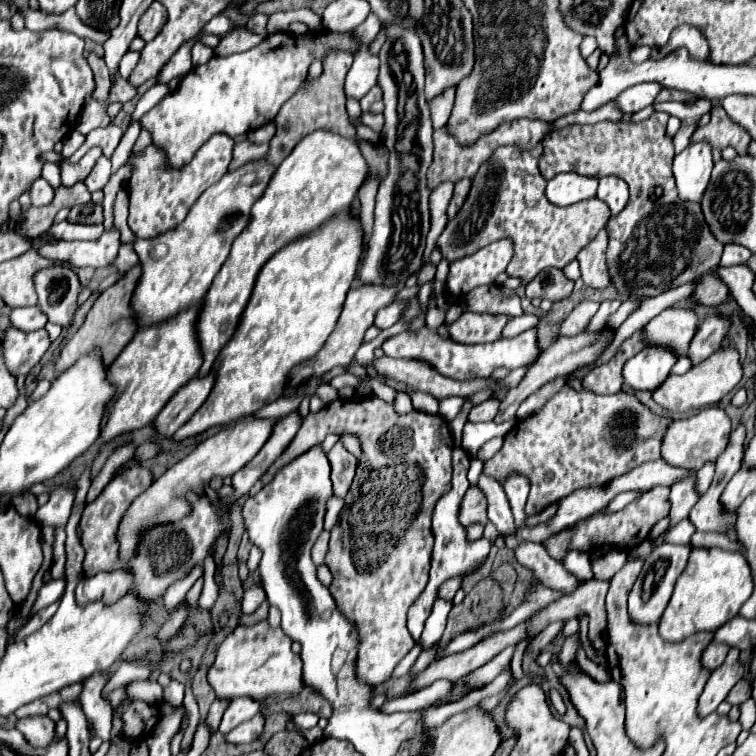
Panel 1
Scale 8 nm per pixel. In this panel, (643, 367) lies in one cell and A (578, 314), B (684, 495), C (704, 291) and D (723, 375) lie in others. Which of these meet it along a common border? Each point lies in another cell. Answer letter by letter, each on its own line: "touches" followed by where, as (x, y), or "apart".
A: apart
B: apart
C: apart
D: touches (661, 384)

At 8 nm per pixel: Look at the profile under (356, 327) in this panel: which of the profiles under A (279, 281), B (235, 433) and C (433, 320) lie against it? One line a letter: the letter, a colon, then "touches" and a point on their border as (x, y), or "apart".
A: touches (324, 341)
B: apart
C: apart

